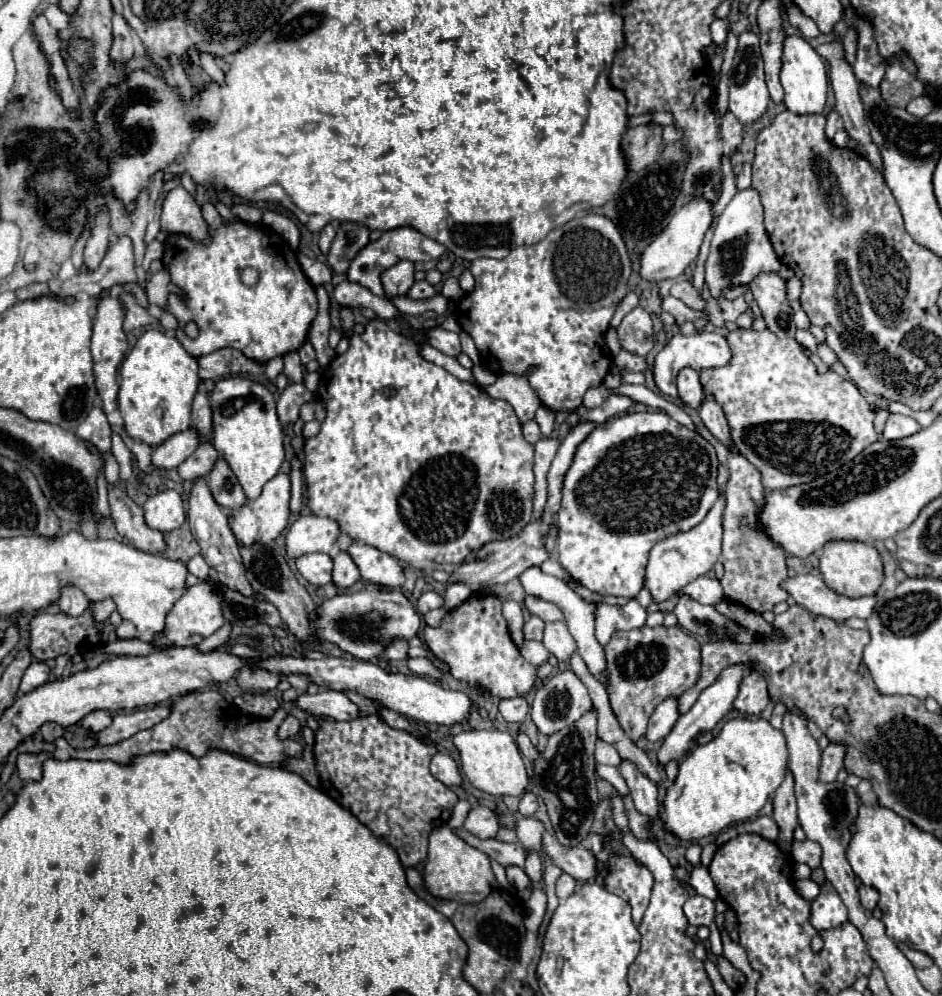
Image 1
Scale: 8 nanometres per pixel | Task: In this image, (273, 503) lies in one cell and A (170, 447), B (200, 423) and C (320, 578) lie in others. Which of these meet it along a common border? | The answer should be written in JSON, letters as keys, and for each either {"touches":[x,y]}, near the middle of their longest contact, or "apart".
{"A":"apart","B":"apart","C":"apart"}

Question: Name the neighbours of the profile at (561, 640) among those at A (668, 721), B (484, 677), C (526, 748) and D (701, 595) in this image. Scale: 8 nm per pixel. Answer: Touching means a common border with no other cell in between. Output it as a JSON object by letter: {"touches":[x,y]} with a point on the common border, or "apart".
{"A":"apart","B":"apart","C":"apart","D":"apart"}

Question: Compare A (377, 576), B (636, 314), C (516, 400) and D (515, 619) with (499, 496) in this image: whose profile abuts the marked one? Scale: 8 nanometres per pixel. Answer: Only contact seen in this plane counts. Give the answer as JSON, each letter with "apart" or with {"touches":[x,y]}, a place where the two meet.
{"A":{"touches":[379,549]},"B":"apart","C":{"touches":[503,400]},"D":"apart"}

